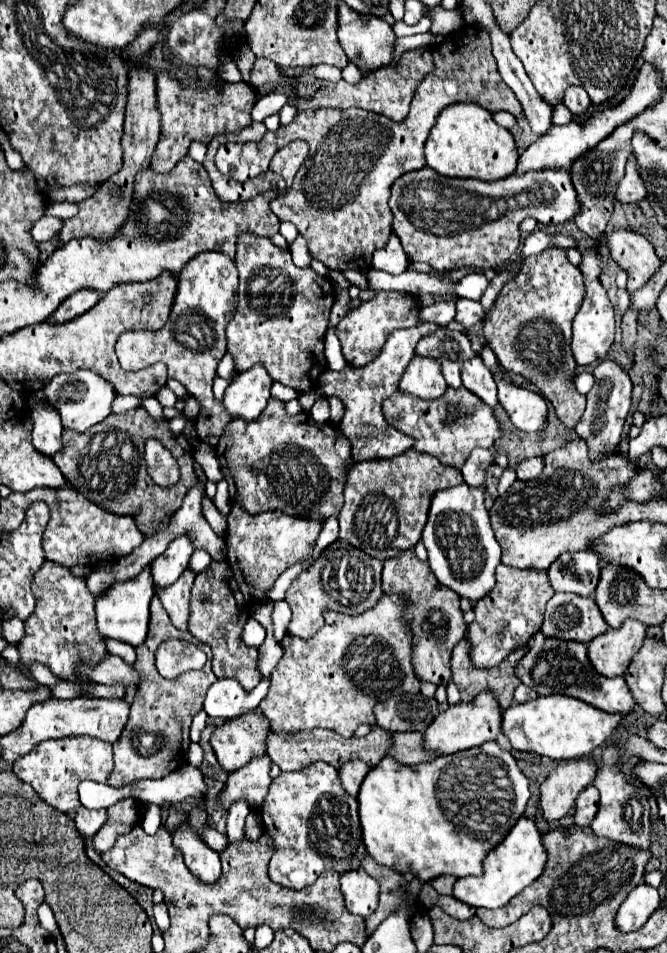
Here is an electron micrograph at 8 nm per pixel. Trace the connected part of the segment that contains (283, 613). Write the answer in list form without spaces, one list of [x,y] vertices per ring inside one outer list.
[[[286,600],[276,602],[274,604],[274,612],[272,612],[272,622],[274,622],[274,636],[278,640],[284,638],[284,634],[288,632],[288,624],[290,624],[290,606]]]

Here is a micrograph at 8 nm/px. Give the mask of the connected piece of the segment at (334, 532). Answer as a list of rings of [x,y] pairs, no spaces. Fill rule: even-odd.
[[[330,516],[324,522],[324,528],[322,528],[320,536],[318,536],[318,544],[316,544],[316,550],[314,550],[314,556],[312,558],[316,558],[318,552],[322,552],[322,548],[328,546],[328,544],[332,544],[336,538],[338,538],[338,518],[336,516]]]

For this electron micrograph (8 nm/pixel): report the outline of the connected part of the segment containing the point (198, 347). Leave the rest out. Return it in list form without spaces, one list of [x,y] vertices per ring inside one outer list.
[[[206,252],[196,256],[196,260],[190,260],[186,264],[186,268],[180,272],[178,276],[180,280],[180,290],[176,294],[176,304],[172,308],[170,320],[168,324],[160,330],[160,332],[152,332],[152,330],[144,330],[144,332],[122,332],[118,336],[116,342],[116,356],[120,360],[120,366],[130,372],[130,370],[142,370],[154,362],[164,362],[168,366],[168,376],[178,380],[184,388],[188,388],[188,394],[192,398],[196,398],[200,402],[200,424],[206,424],[206,432],[200,432],[200,440],[216,446],[218,438],[222,436],[224,426],[232,420],[232,416],[226,412],[222,402],[216,402],[214,394],[212,394],[212,380],[216,376],[216,366],[222,360],[222,356],[226,354],[226,324],[228,320],[232,320],[234,312],[236,312],[236,288],[238,288],[238,272],[236,272],[236,264],[218,252]]]

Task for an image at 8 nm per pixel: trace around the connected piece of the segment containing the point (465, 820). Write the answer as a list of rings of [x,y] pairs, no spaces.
[[[498,742],[416,766],[402,766],[386,756],[368,772],[358,792],[362,840],[378,864],[400,874],[412,872],[422,882],[442,874],[480,876],[482,860],[524,814],[528,798],[528,778]]]

